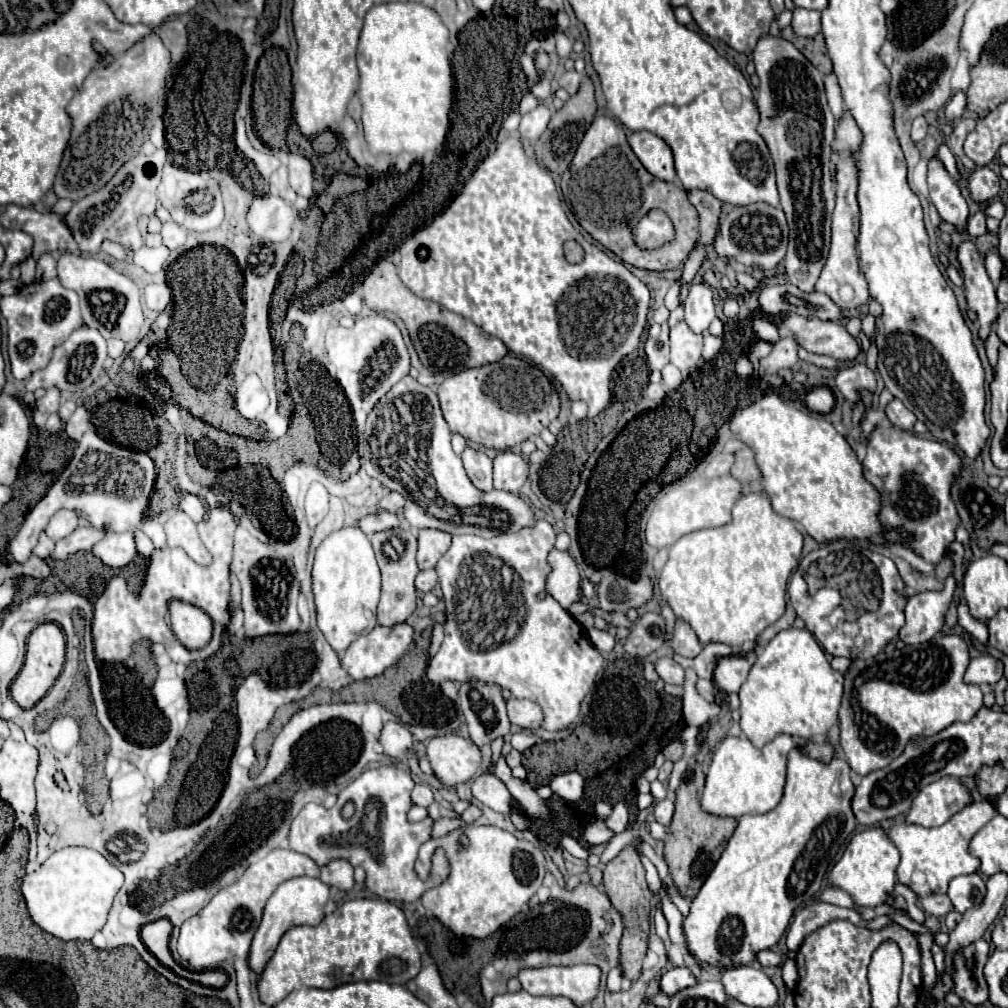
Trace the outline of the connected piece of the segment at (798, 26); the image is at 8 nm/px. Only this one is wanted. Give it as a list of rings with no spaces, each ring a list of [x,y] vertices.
[[[795,7],[793,9],[793,21],[791,27],[797,35],[801,37],[811,37],[817,35],[821,31],[821,13],[813,11],[813,9],[803,9],[803,7]]]

